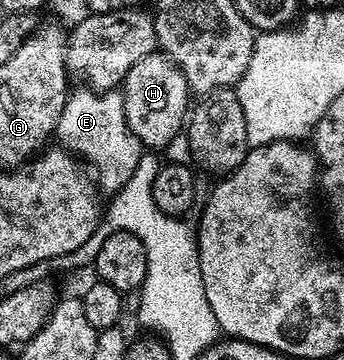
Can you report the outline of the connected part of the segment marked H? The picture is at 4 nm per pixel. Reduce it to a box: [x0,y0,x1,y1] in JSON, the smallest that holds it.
[120,52,192,150]

